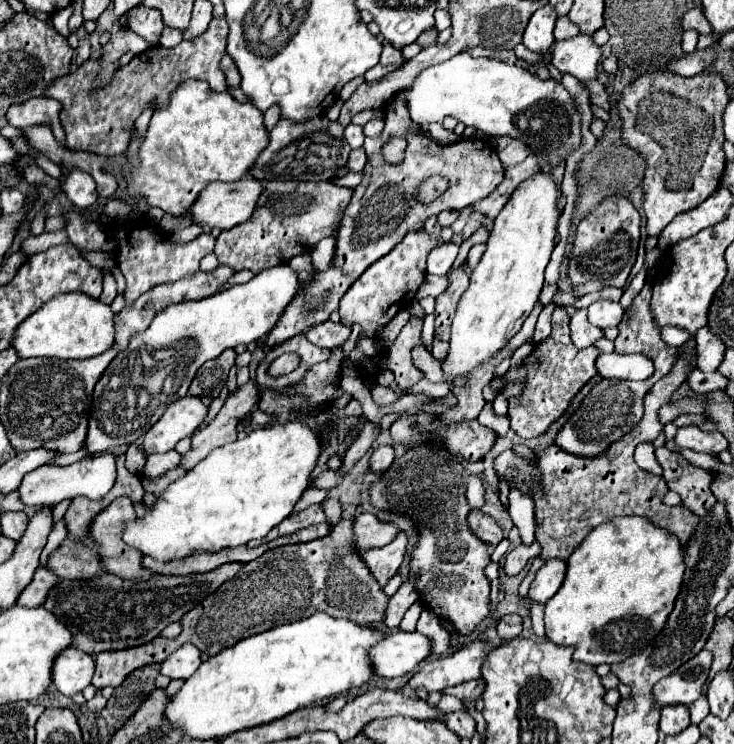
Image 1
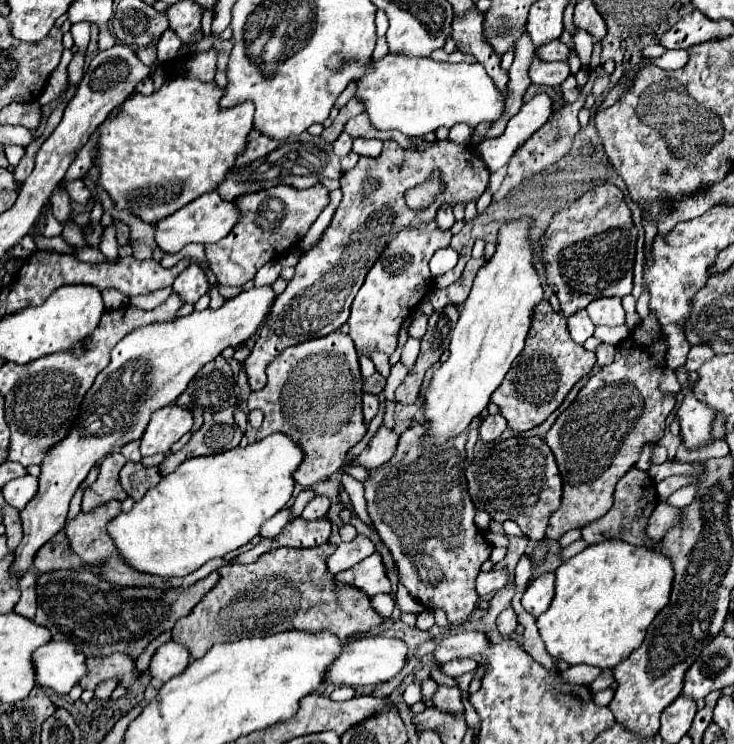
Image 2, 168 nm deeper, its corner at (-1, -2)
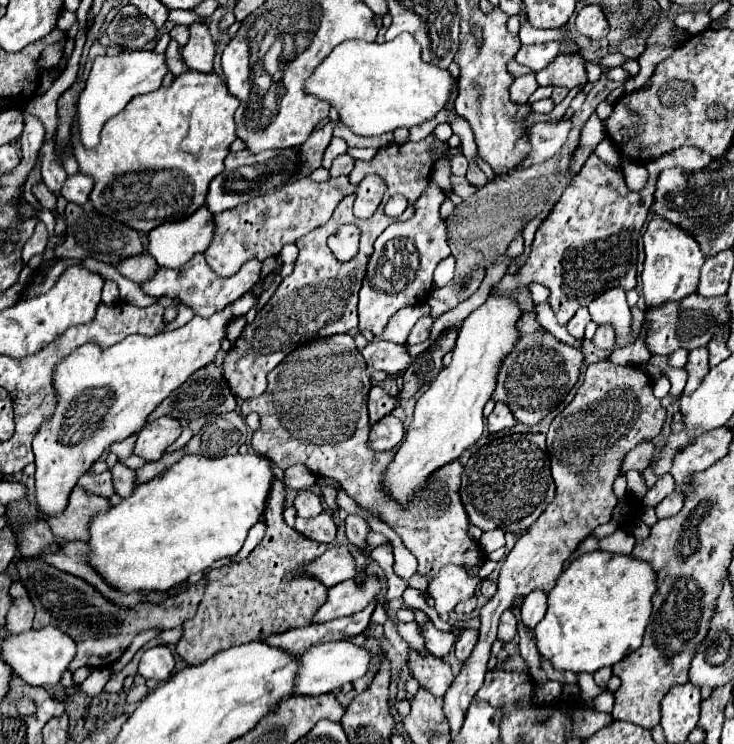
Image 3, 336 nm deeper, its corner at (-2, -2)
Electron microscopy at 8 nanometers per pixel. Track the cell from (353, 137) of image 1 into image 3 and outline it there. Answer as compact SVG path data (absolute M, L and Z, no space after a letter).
M333 138L331 140L331 144L327 146L327 150L325 150L325 158L323 158L323 166L325 168L331 168L331 164L333 164L333 160L339 156L339 154L345 154L347 152L347 142L343 140L343 138Z

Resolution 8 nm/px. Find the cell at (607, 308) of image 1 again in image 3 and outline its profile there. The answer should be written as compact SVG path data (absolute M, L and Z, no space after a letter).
M611 288L609 292L601 294L597 300L589 304L589 314L595 324L611 324L615 330L617 346L625 348L633 342L631 330L631 310L625 302L623 288Z

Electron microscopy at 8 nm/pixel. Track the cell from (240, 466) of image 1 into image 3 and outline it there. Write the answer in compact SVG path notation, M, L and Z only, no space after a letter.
M183 456L163 476L139 484L121 504L93 518L89 562L113 588L123 592L179 586L215 560L241 550L247 532L265 512L273 480L273 464L265 456Z

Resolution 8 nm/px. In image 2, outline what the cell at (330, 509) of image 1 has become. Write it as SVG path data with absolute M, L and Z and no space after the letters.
M314 496L306 504L306 508L302 512L302 518L304 520L318 520L318 518L322 518L322 516L328 514L328 508L330 508L330 500L326 496Z

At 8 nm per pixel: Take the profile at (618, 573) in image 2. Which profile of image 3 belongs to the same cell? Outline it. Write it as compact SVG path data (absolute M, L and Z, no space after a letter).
M593 550L575 558L559 576L555 588L549 592L549 608L545 592L529 592L521 604L521 618L525 626L535 628L539 654L545 656L555 670L571 672L597 672L603 666L613 666L627 652L633 652L643 642L645 626L651 616L651 598L655 594L655 570L643 560L635 560L631 554L613 554L605 550Z

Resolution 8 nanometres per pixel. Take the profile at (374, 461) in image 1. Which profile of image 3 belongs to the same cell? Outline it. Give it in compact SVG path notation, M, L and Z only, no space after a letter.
M389 414L387 418L381 418L377 424L371 426L369 430L369 440L367 446L371 450L391 450L401 444L403 440L403 424L399 418Z

